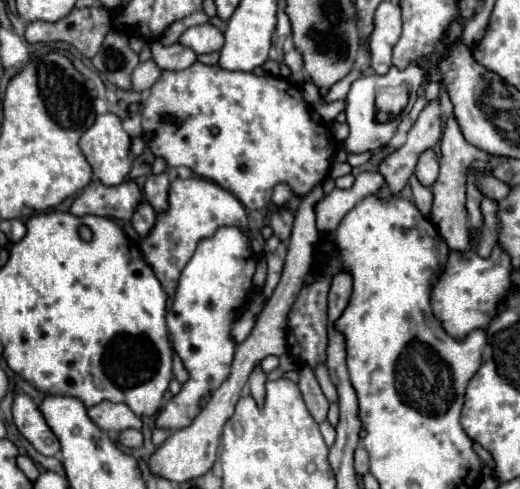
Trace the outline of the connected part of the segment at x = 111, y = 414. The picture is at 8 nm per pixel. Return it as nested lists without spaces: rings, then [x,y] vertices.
[[[100,402],[92,408],[88,408],[88,416],[92,422],[102,430],[126,430],[126,428],[142,428],[140,416],[136,416],[126,404],[114,404],[114,402]]]

